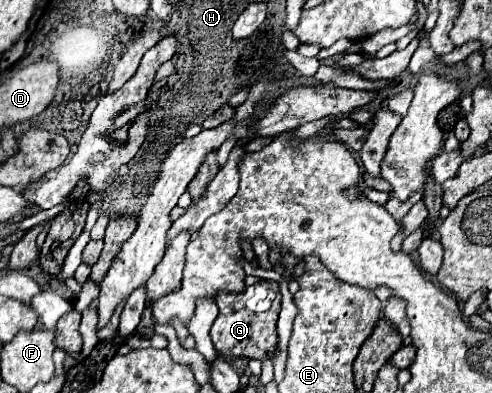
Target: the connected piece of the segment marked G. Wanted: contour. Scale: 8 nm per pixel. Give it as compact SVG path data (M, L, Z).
M218 293L216 305L220 309L212 329L210 337L214 341L214 347L222 355L240 355L250 359L268 359L278 353L278 333L276 333L276 319L280 311L280 301L274 301L272 307L264 313L254 313L244 305L244 295L236 293Z

